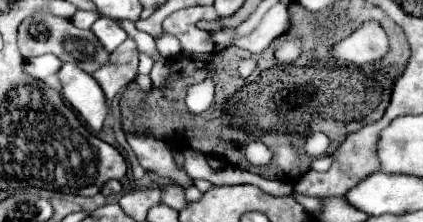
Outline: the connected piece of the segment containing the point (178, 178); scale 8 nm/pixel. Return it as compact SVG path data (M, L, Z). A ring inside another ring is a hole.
M128 133L126 141L132 147L132 151L136 153L140 165L146 167L148 171L158 173L164 179L171 179L172 183L180 185L184 189L188 185L194 185L194 179L188 177L188 173L174 163L172 151L166 141L156 139L152 135L140 135L140 133Z

